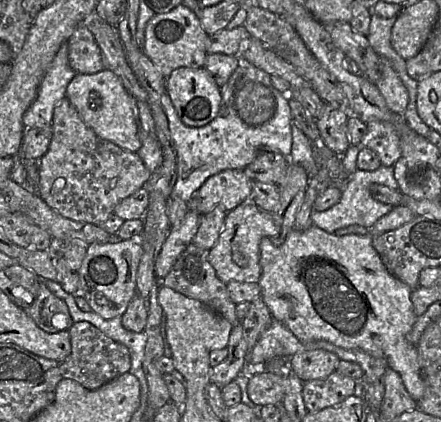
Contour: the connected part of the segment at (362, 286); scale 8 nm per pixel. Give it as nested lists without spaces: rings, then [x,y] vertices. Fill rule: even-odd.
[[[399,205],[394,206],[389,213],[385,214],[376,221],[368,233],[362,235],[349,234],[338,236],[335,233],[329,234],[318,227],[311,225],[305,230],[297,230],[295,228],[291,229],[287,234],[285,241],[279,246],[274,245],[269,237],[264,237],[260,242],[259,264],[261,267],[261,276],[258,284],[261,289],[261,297],[268,306],[272,318],[286,326],[297,337],[298,340],[301,342],[327,341],[344,349],[361,350],[374,358],[384,359],[387,363],[387,368],[390,368],[400,374],[406,390],[410,396],[416,402],[418,402],[424,394],[424,382],[418,360],[417,345],[413,345],[408,340],[408,335],[418,318],[414,312],[414,307],[411,302],[411,294],[413,289],[396,278],[385,268],[373,246],[373,240],[376,236],[388,231],[395,230],[400,226],[408,223],[415,217],[416,214],[409,207],[405,205]]]

